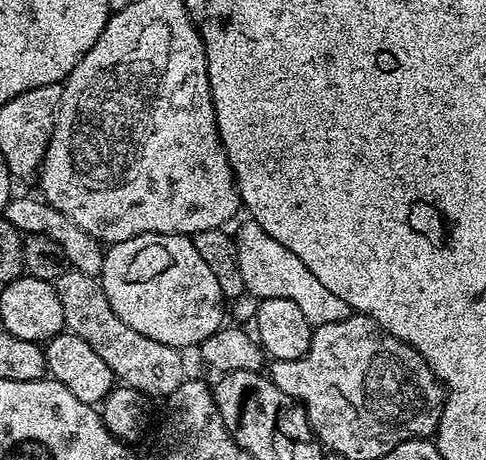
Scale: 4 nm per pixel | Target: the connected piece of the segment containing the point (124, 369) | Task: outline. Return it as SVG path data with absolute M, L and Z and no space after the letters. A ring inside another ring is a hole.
M71 267L59 275L55 288L63 306L65 329L88 343L102 357L103 363L111 367L114 378L122 386L146 398L164 399L187 379L182 350L167 347L167 343L155 343L155 339L147 339L147 335L139 335L139 331L127 327L127 323L111 311L111 303L107 303L107 295L98 278L83 275L83 271Z

